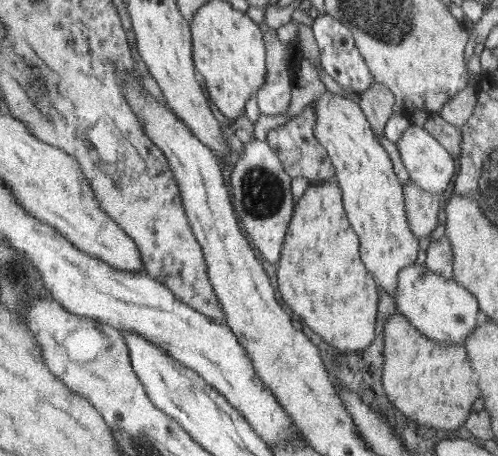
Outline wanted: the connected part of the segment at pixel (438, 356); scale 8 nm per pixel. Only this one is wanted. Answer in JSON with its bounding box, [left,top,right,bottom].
[383,312,481,434]

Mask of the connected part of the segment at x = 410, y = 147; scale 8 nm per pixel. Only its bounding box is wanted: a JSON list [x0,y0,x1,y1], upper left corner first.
[396,124,456,195]

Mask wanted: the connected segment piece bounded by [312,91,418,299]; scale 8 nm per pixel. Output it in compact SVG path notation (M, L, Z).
M327 91L312 103L317 112L314 136L325 147L337 169L336 178L342 187L345 212L360 237L361 259L382 290L394 299L402 268L414 264L418 254L418 240L409 224L402 184L392 172L392 162L374 138L373 128L368 126L368 118L364 118L364 110L356 99L346 99Z

